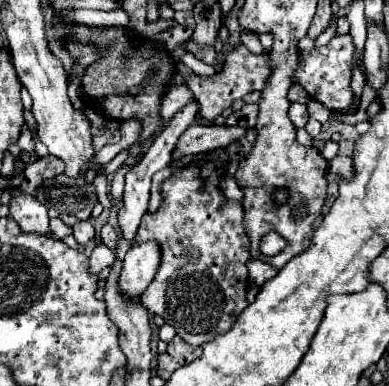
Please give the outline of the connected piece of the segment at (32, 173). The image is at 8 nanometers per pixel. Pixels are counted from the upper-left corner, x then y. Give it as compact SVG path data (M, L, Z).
M54 156L38 158L32 166L28 166L28 168L24 170L26 178L24 178L24 182L20 184L20 190L22 190L22 192L28 192L28 194L34 194L36 186L38 186L42 180L58 176L60 172L64 172L64 168L66 168L64 162L60 162L60 160L54 158Z

